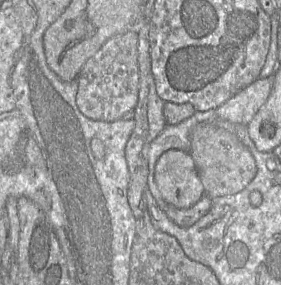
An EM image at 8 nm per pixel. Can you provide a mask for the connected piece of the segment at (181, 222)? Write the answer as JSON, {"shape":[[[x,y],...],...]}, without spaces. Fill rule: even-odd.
{"shape":[[[148,172],[147,189],[154,197],[158,207],[166,214],[166,216],[176,225],[188,228],[194,225],[204,215],[208,213],[211,208],[212,200],[203,195],[201,199],[190,208],[177,208],[167,203],[161,196],[161,193],[153,182],[152,172]]]}

